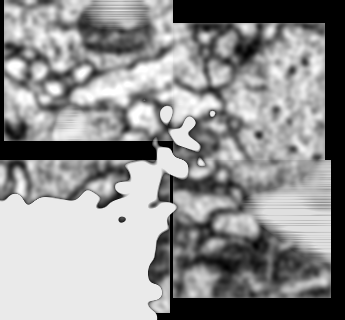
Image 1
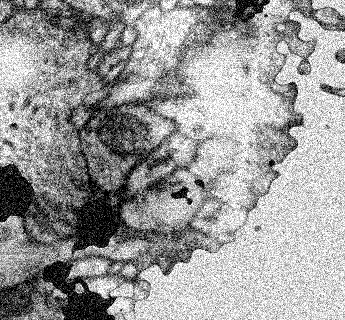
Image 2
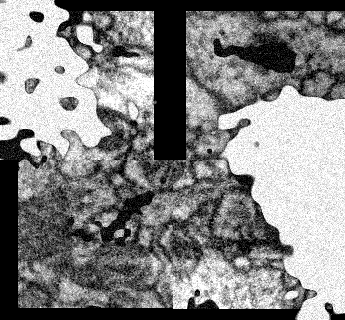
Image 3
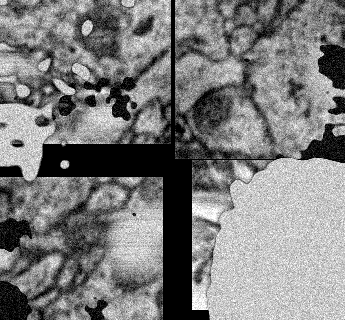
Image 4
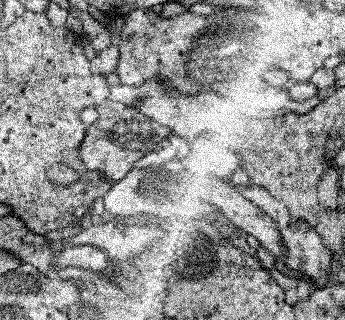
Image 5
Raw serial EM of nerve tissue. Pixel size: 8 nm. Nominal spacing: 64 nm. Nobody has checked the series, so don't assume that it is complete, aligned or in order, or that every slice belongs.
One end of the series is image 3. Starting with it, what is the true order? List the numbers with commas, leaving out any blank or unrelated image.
3, 4, 1, 5, 2

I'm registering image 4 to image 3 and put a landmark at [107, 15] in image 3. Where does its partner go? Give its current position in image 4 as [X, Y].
[222, 0]

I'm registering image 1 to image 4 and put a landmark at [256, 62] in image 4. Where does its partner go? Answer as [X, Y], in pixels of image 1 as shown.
[238, 95]

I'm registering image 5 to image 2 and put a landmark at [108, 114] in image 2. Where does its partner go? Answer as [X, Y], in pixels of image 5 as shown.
[123, 119]

